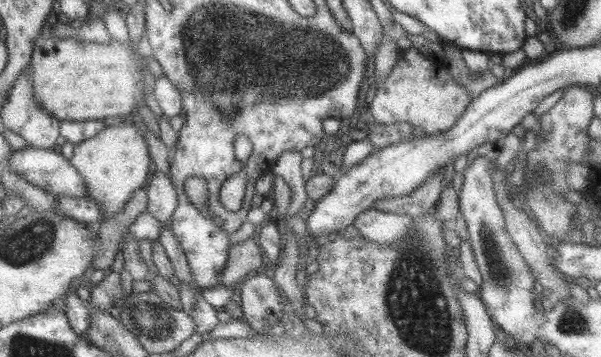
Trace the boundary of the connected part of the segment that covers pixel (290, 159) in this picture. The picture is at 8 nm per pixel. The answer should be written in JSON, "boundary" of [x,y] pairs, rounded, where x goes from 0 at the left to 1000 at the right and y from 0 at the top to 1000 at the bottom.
{"boundary":[[[491,423],[474,426],[459,445],[454,462],[453,485],[468,496],[481,524],[484,560],[473,599],[464,616],[469,630],[476,630],[478,613],[488,602],[496,602],[501,583],[506,580],[511,546],[506,529],[506,513],[499,485],[501,434]]]}

